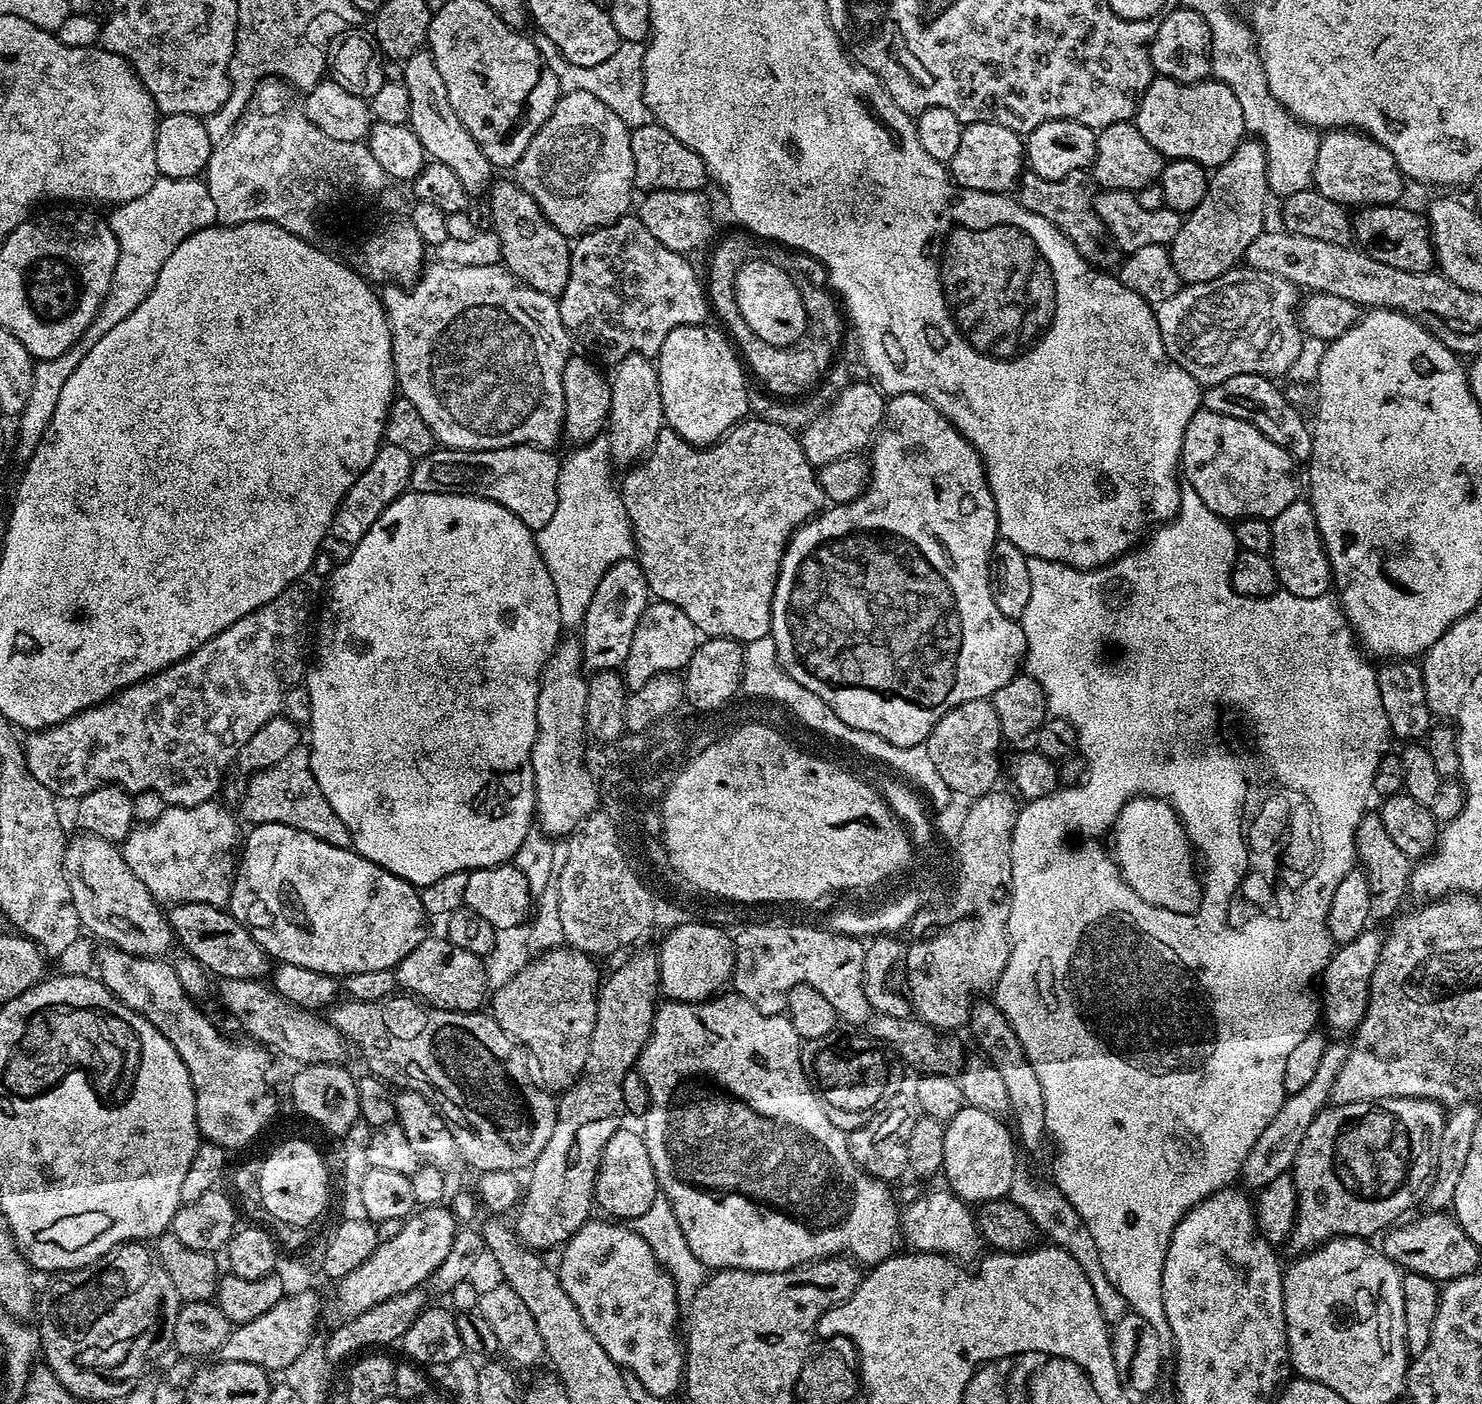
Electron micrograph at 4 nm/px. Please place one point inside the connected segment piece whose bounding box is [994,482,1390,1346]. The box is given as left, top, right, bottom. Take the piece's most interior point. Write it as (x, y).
(1161, 1064)

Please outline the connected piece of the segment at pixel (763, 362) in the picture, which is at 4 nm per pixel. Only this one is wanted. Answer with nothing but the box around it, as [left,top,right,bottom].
[706,244,834,398]

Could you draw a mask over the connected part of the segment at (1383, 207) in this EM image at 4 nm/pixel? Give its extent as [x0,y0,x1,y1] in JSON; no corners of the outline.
[1351,204,1434,272]

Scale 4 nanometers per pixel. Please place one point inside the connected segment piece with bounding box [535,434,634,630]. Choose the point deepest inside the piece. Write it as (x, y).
(590, 530)

